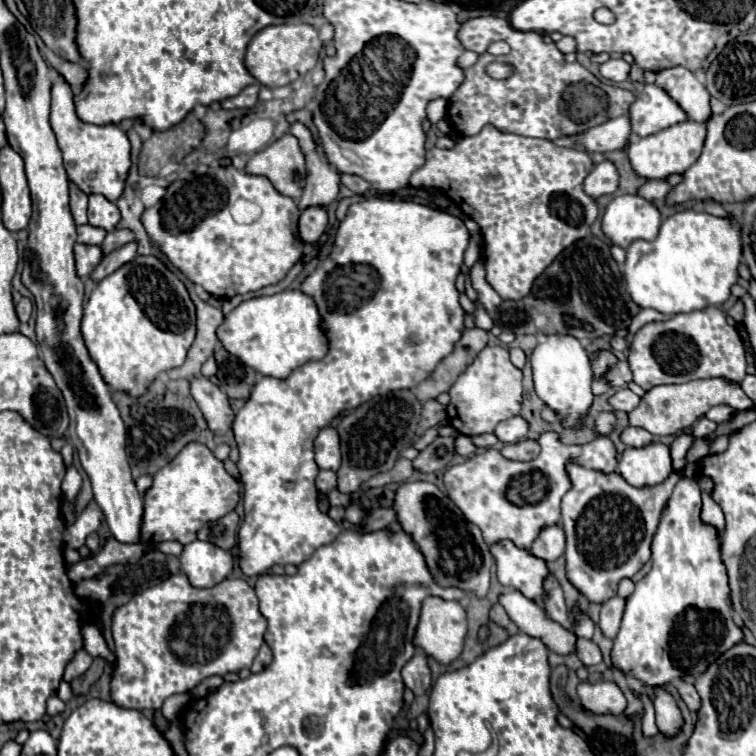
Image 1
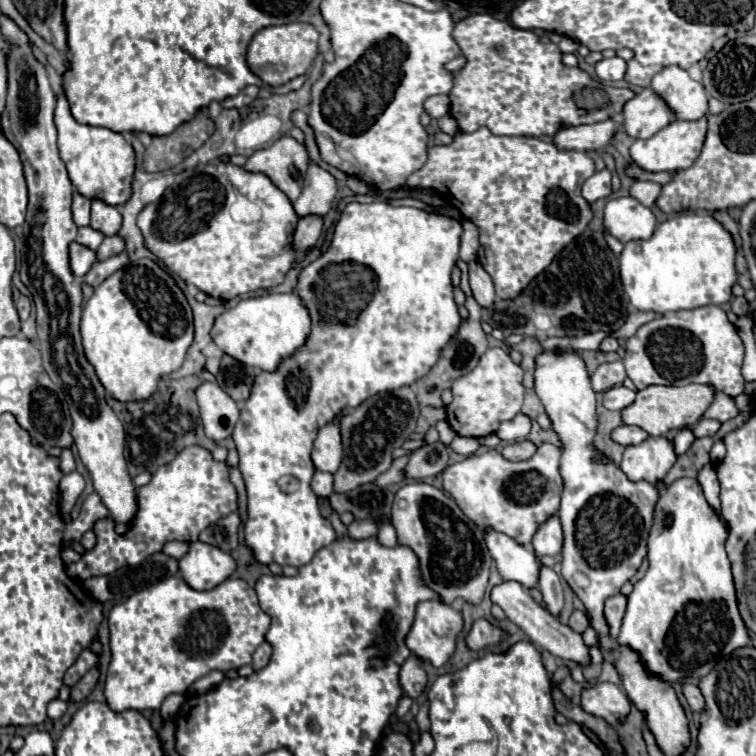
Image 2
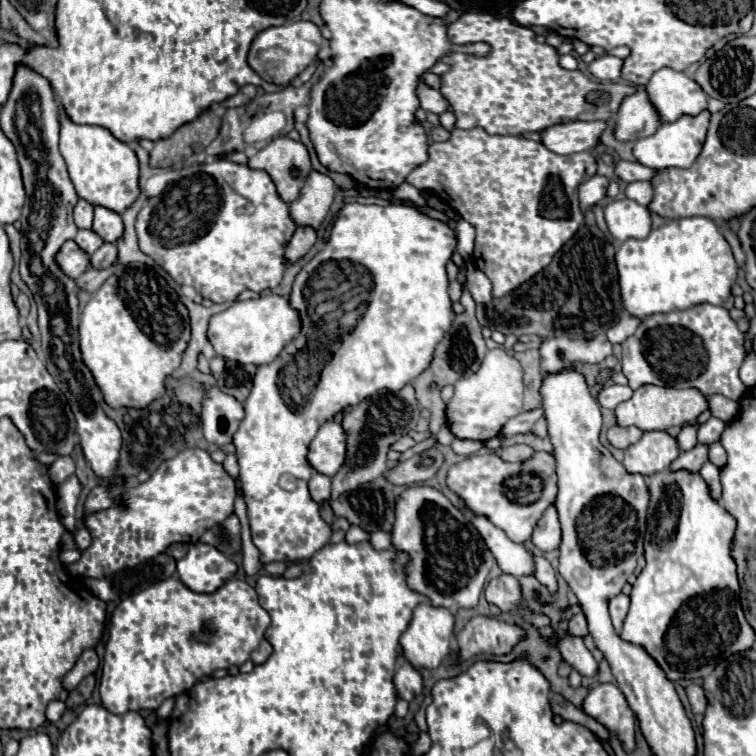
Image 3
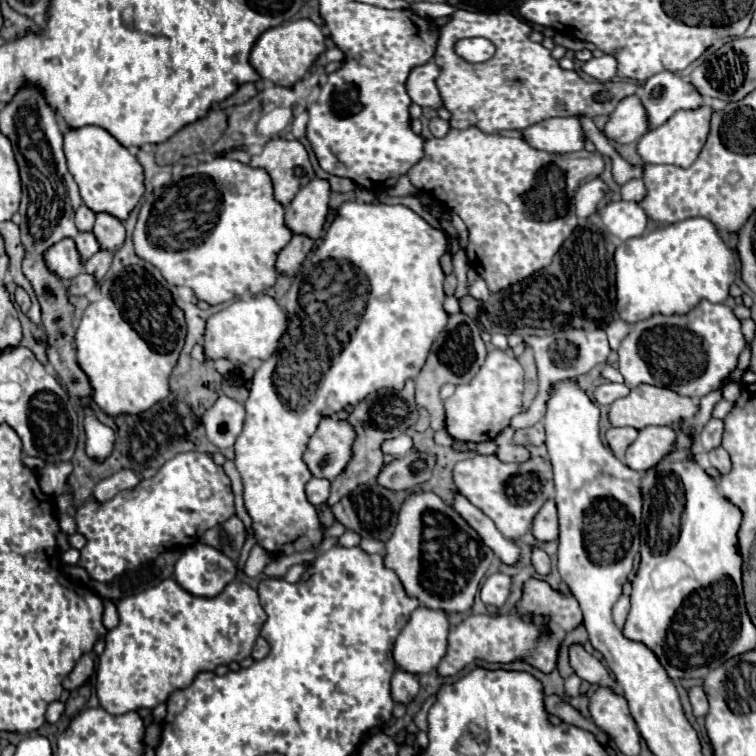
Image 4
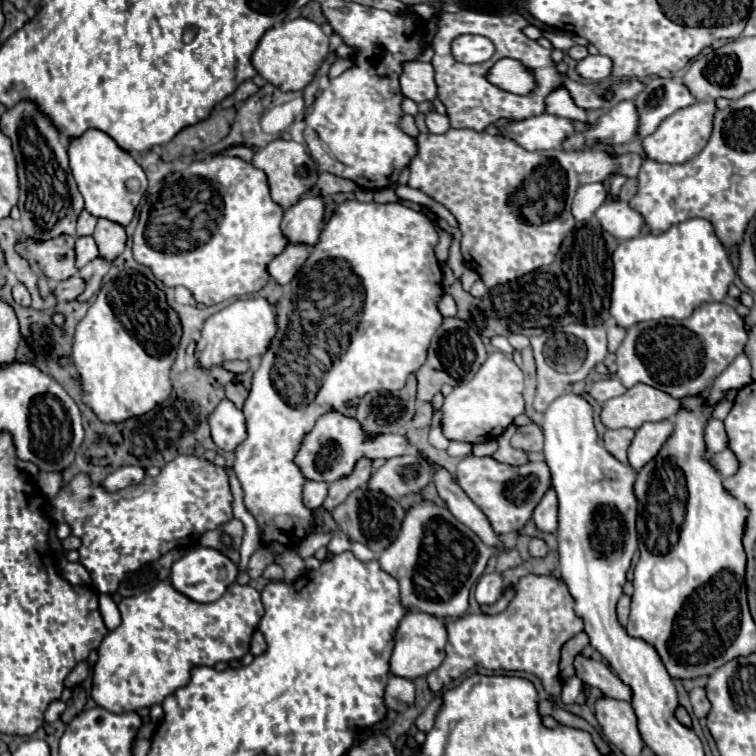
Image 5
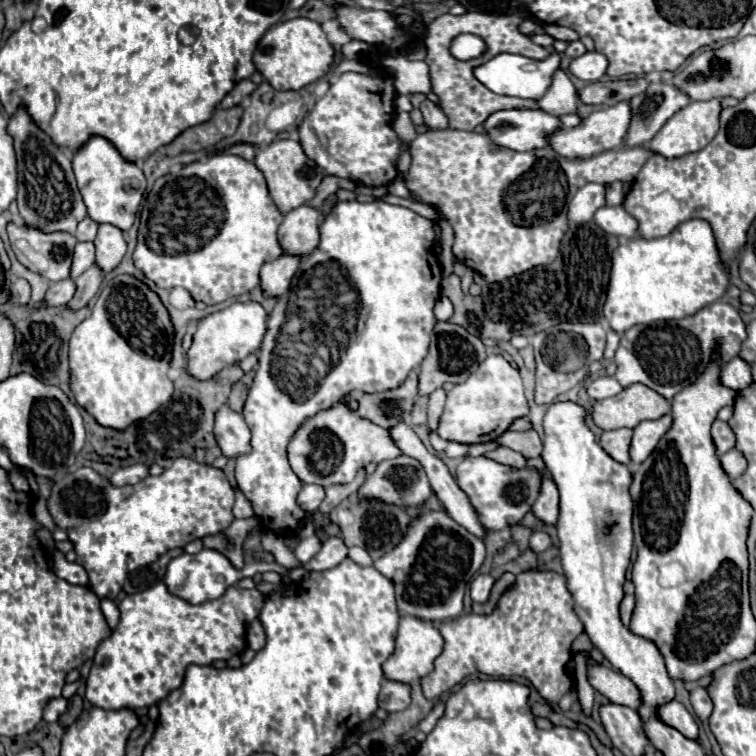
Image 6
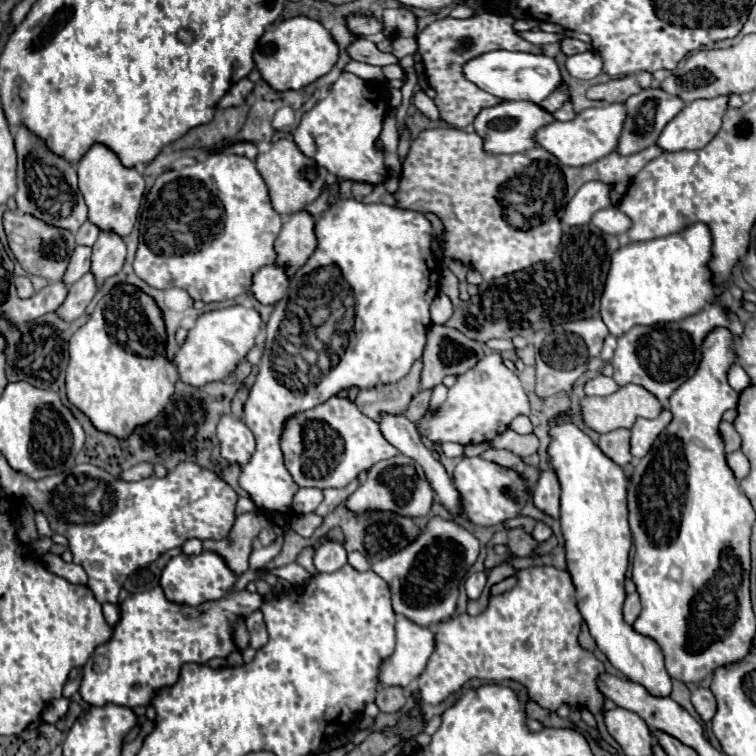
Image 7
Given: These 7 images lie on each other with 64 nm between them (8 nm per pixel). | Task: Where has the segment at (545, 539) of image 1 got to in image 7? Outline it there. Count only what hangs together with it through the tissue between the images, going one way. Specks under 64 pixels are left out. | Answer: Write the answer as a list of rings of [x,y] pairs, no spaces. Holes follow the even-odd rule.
[[[552,468],[540,474],[540,480],[534,488],[534,506],[542,510],[546,516],[558,518],[560,510],[560,484]]]

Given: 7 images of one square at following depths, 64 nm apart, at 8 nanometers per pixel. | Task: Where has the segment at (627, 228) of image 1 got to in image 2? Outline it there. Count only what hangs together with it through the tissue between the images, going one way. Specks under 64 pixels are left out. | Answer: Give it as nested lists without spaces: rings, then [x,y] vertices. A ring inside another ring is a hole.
[[[612,198],[604,208],[604,228],[622,244],[650,238],[656,230],[656,216],[636,198]]]

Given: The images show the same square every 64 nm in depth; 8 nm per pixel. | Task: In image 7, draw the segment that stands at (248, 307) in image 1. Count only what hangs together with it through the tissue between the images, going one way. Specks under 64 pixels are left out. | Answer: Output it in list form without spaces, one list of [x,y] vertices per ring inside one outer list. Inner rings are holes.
[[[240,304],[200,314],[196,326],[188,332],[184,346],[176,352],[174,358],[180,380],[190,386],[204,386],[208,382],[226,378],[236,368],[236,364],[244,360],[244,356],[254,348],[260,326],[260,312],[256,308],[246,308]]]

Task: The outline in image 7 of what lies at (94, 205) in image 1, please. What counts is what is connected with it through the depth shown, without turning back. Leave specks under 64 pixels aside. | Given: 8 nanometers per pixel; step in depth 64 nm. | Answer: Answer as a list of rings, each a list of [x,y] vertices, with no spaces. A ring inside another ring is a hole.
[[[100,232],[94,254],[92,254],[92,274],[96,276],[96,282],[102,284],[106,278],[118,274],[122,270],[126,258],[126,244],[116,232]]]

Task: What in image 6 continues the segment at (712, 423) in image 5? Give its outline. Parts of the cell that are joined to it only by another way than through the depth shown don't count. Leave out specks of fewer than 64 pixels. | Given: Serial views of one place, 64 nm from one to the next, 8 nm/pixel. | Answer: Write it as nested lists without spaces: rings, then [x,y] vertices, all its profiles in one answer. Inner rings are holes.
[[[714,420],[710,432],[712,432],[712,442],[716,444],[716,454],[718,454],[718,456],[722,456],[722,454],[728,452],[730,448],[734,448],[736,438],[734,438],[734,434],[732,434],[732,430],[730,430],[730,426],[728,426],[726,422]]]

